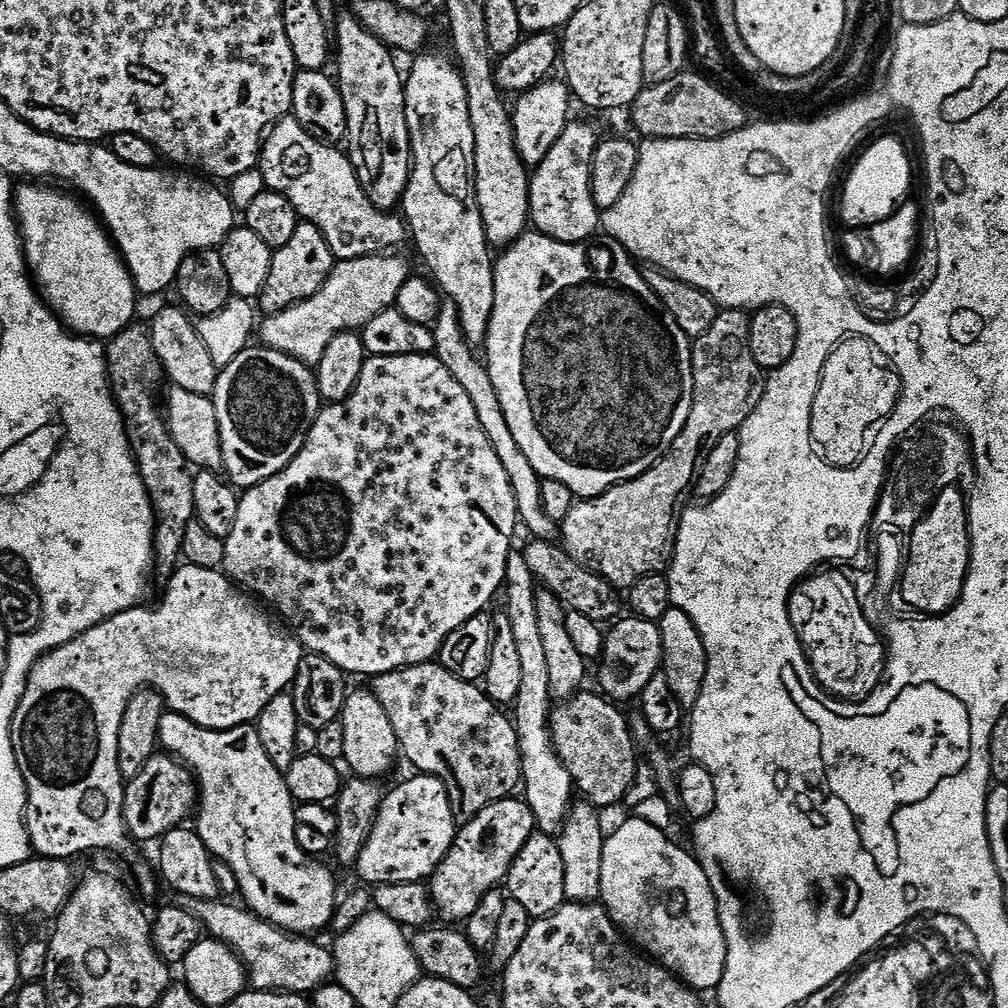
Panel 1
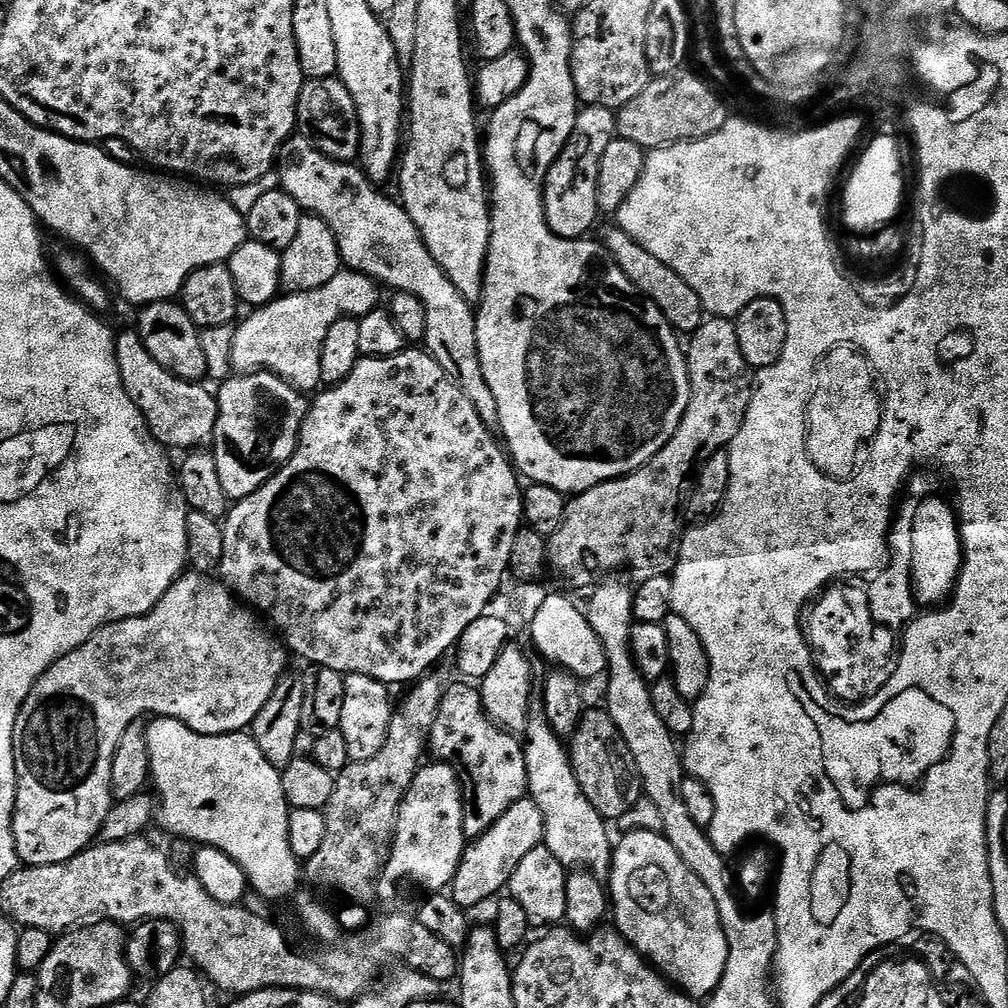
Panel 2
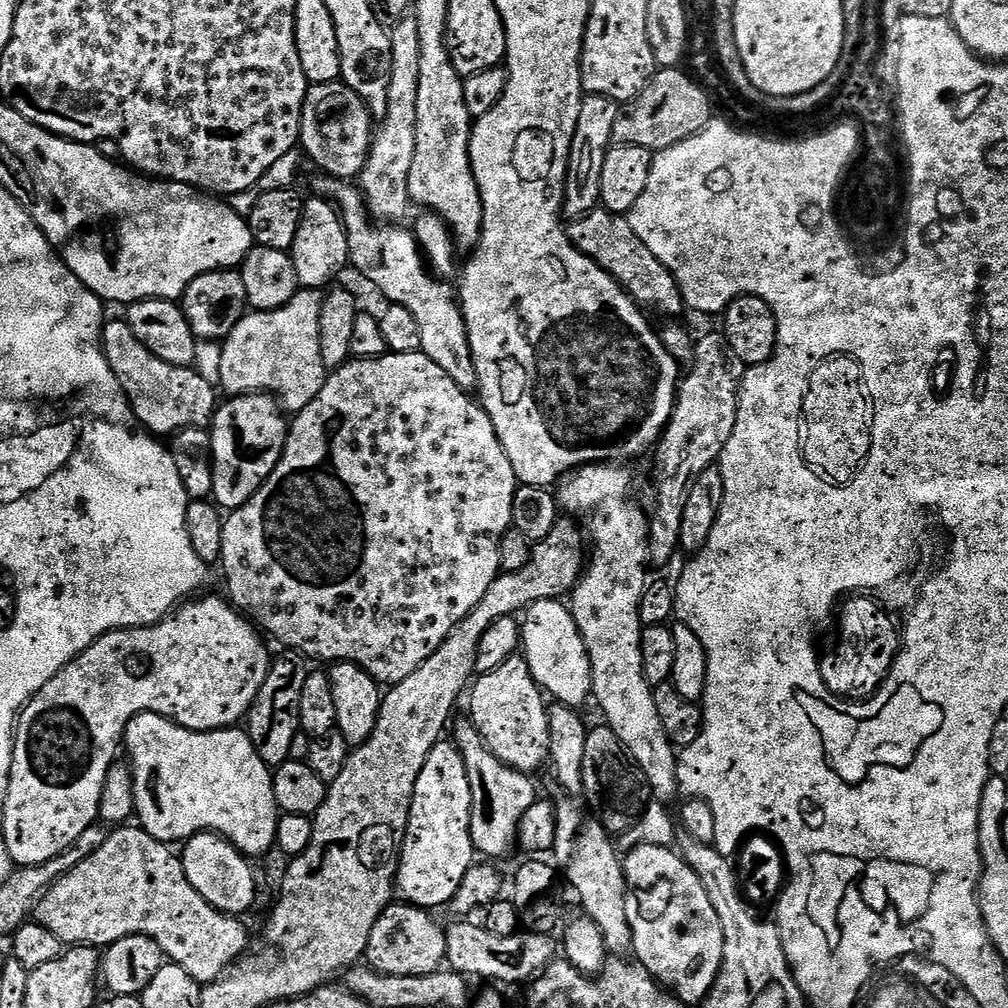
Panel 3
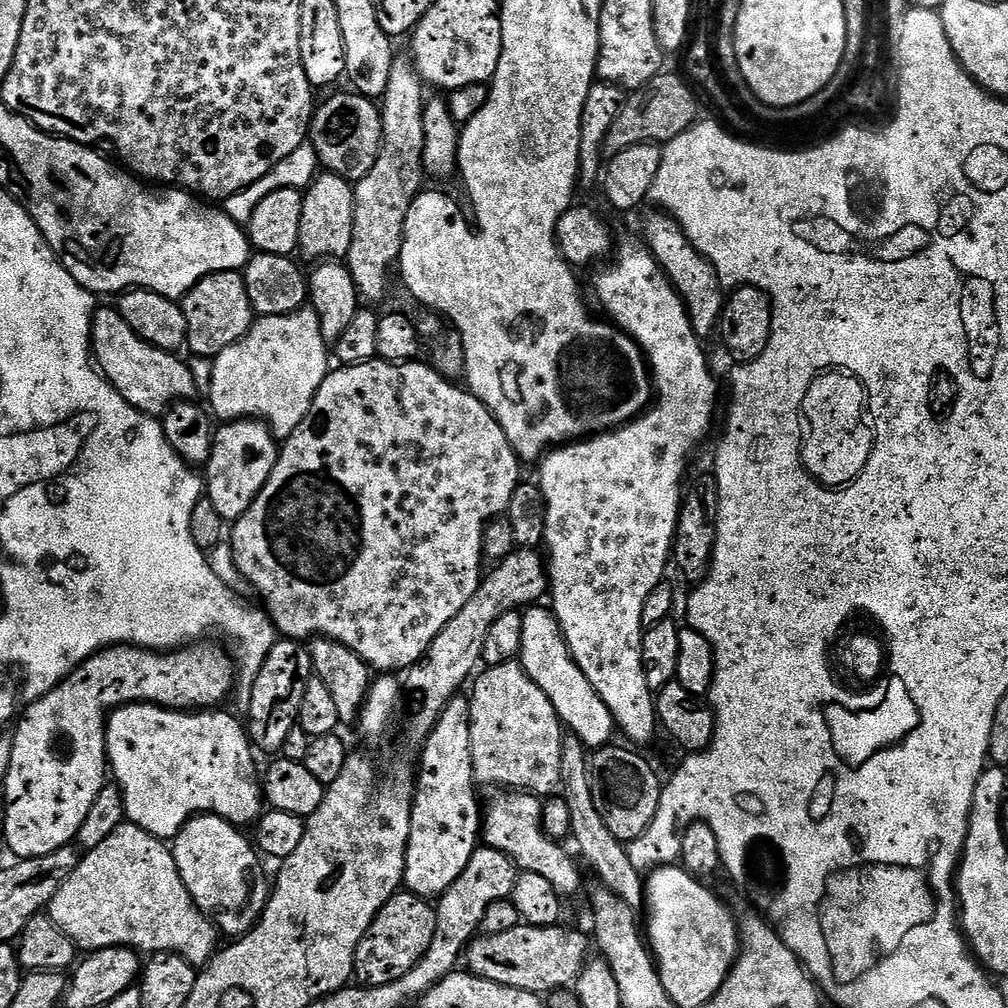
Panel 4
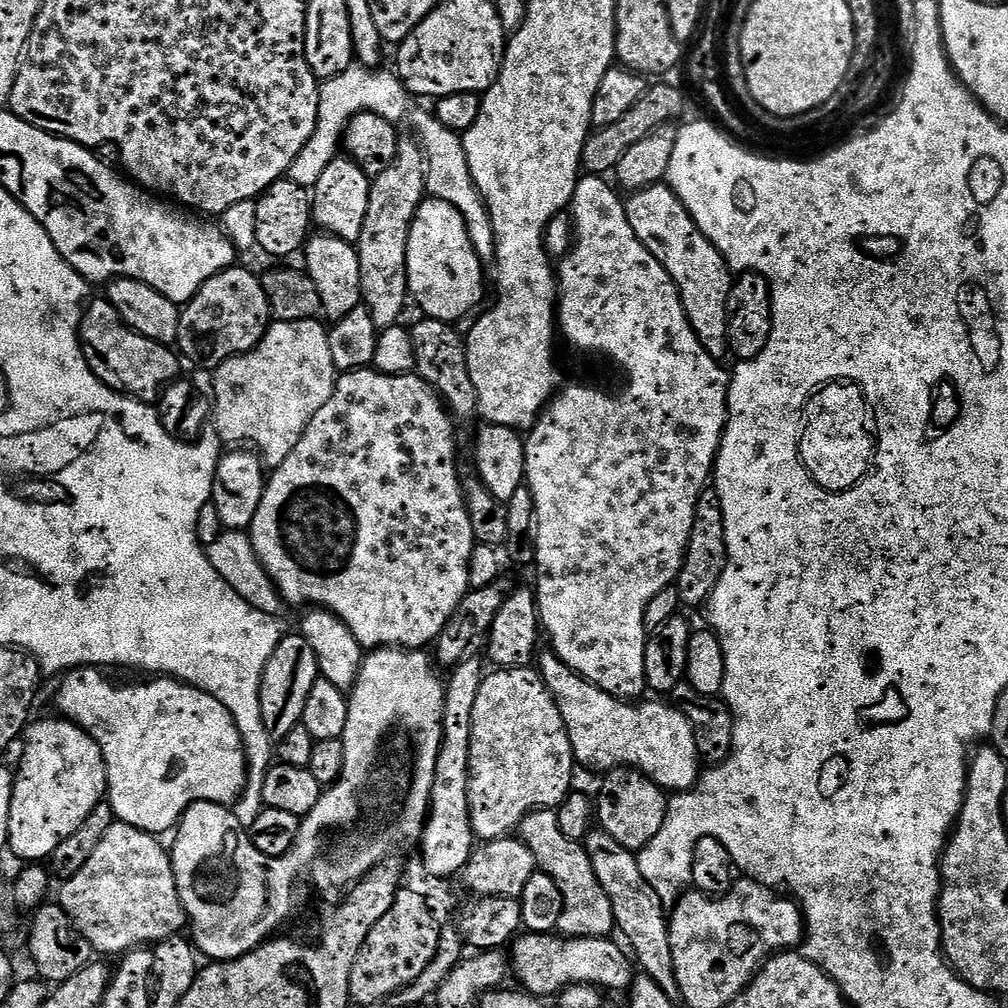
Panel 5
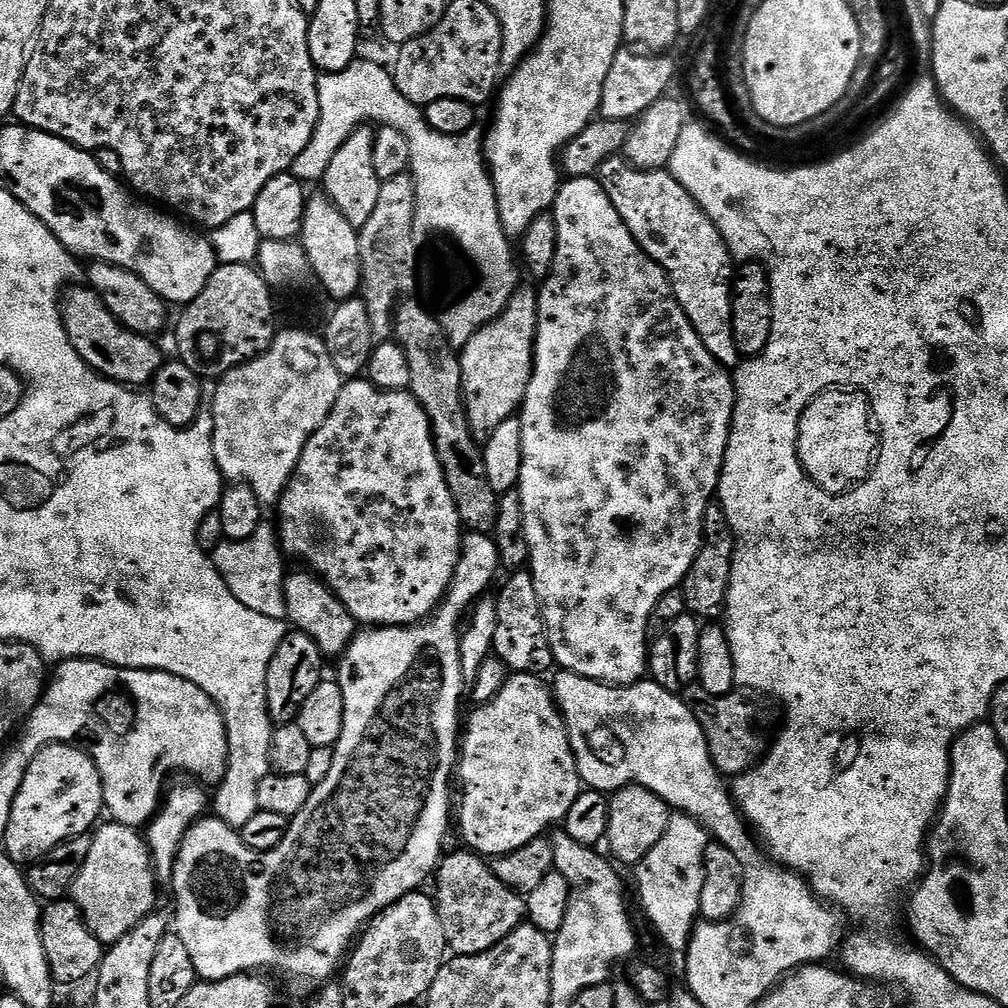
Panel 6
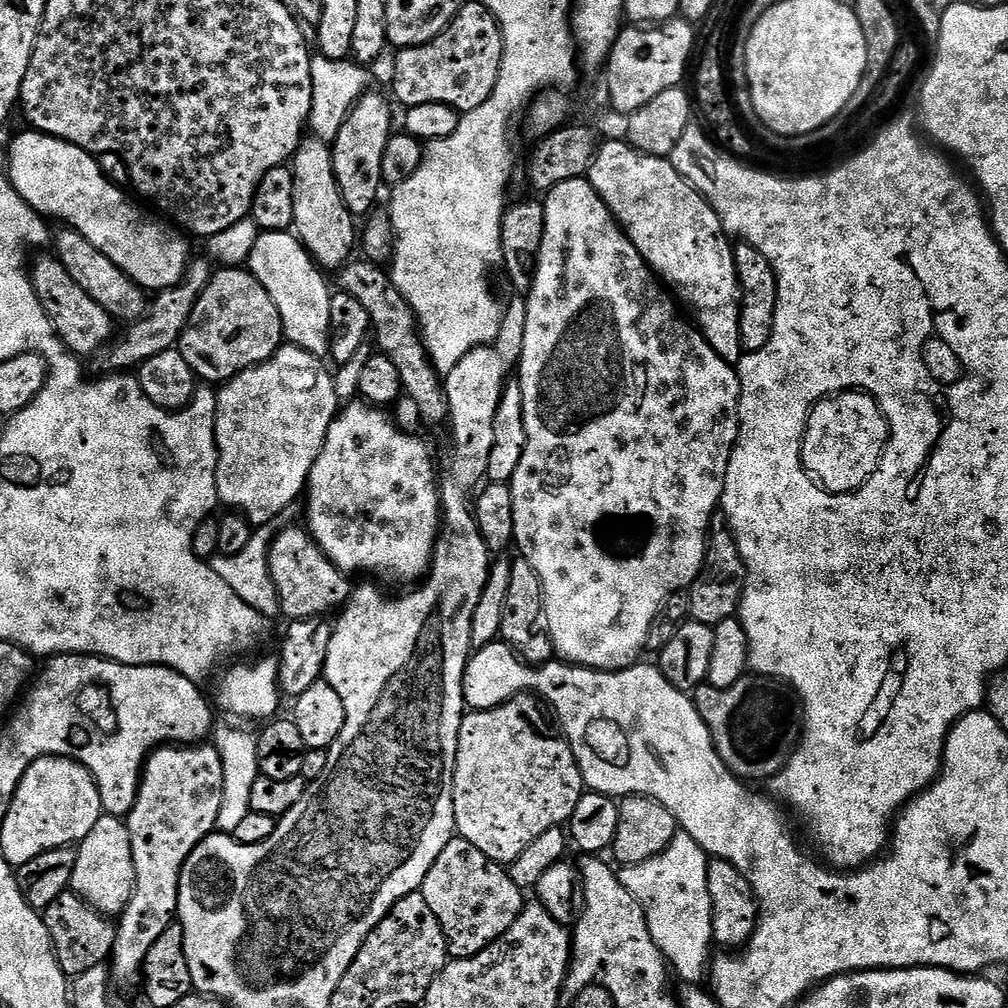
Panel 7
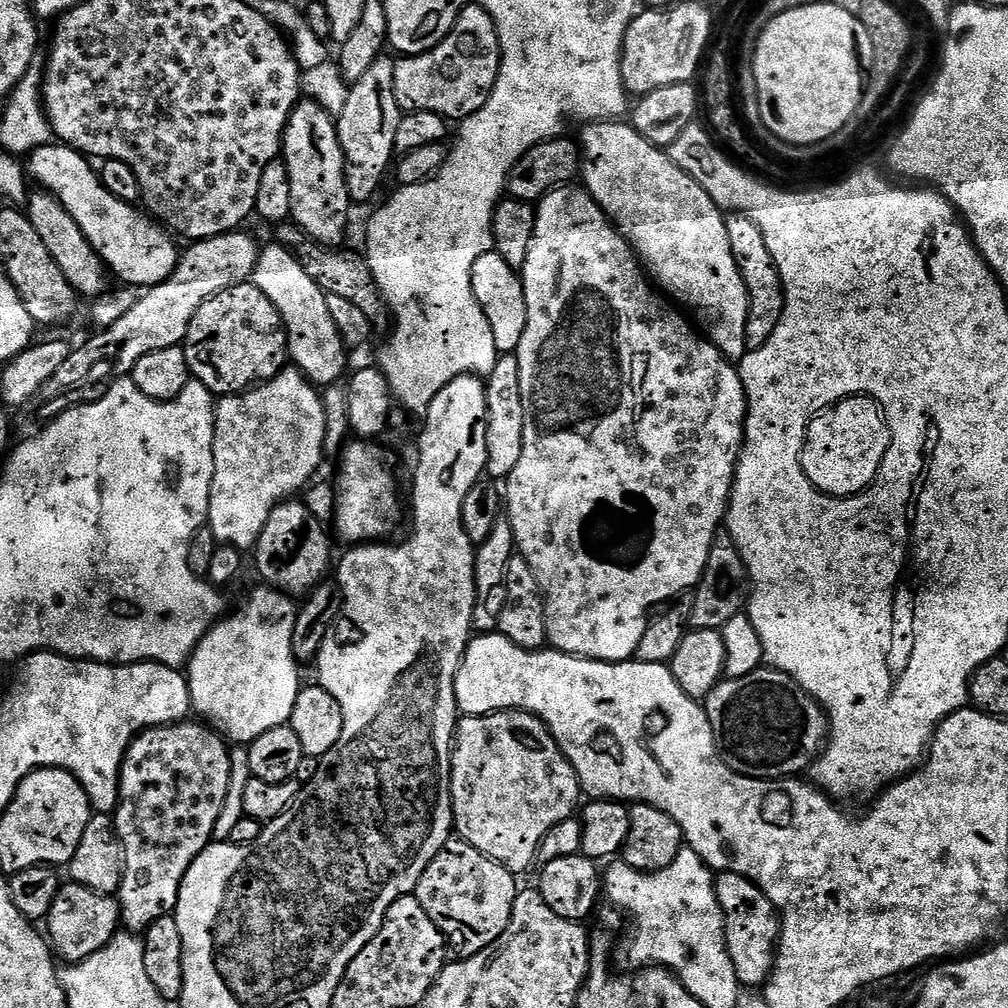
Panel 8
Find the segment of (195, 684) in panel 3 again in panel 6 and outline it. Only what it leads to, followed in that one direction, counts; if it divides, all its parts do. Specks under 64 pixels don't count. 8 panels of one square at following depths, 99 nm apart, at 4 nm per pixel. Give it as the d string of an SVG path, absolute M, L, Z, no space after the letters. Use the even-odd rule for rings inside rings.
M72 742L48 744L33 758L22 778L12 803L10 822L4 828L3 851L21 866L43 860L54 846L72 836L91 833L104 811L104 787L92 757Z

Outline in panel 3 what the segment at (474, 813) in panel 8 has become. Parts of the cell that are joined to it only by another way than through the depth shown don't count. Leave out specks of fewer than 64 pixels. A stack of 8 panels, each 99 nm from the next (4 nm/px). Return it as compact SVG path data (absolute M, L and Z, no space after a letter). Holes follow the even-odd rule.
M523 655L506 658L498 670L477 675L471 685L470 696L471 692L472 725L482 734L486 746L499 760L529 774L536 774L543 764L549 763L549 705L544 704L545 693L530 674L530 666L524 661Z

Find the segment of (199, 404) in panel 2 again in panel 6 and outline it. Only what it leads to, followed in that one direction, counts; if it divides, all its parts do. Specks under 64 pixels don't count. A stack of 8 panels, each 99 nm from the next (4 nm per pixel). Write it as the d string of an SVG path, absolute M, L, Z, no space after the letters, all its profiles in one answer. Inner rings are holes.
M87 286L69 287L60 301L60 313L70 346L78 350L95 372L108 380L125 386L148 386L154 374L166 363L166 356L160 353L155 339L130 331L122 321L114 318L114 314L110 314L110 310L106 310L102 298L98 298L98 294Z

